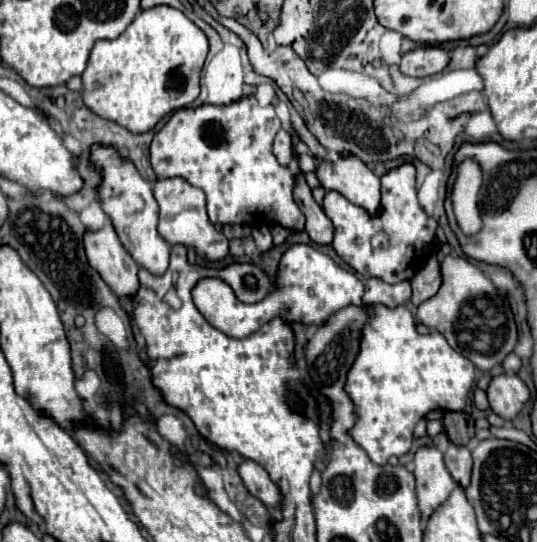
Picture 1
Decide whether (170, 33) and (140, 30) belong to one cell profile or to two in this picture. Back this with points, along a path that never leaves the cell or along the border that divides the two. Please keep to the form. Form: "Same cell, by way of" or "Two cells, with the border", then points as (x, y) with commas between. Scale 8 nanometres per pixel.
Same cell, by way of (173, 21), (153, 22)

